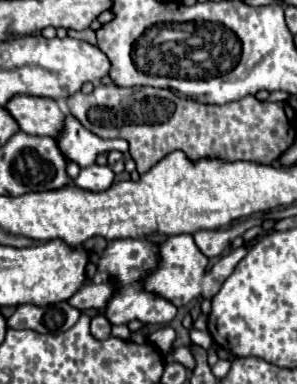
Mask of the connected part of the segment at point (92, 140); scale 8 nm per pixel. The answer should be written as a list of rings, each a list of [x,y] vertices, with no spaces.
[[[67,116],[65,120],[65,132],[61,134],[61,138],[57,138],[59,148],[65,156],[69,156],[75,164],[79,164],[81,168],[91,166],[97,158],[97,154],[103,152],[111,152],[111,150],[119,150],[119,152],[127,152],[129,144],[127,140],[103,140],[95,134],[91,134],[87,128],[83,128],[79,124],[77,118]]]

